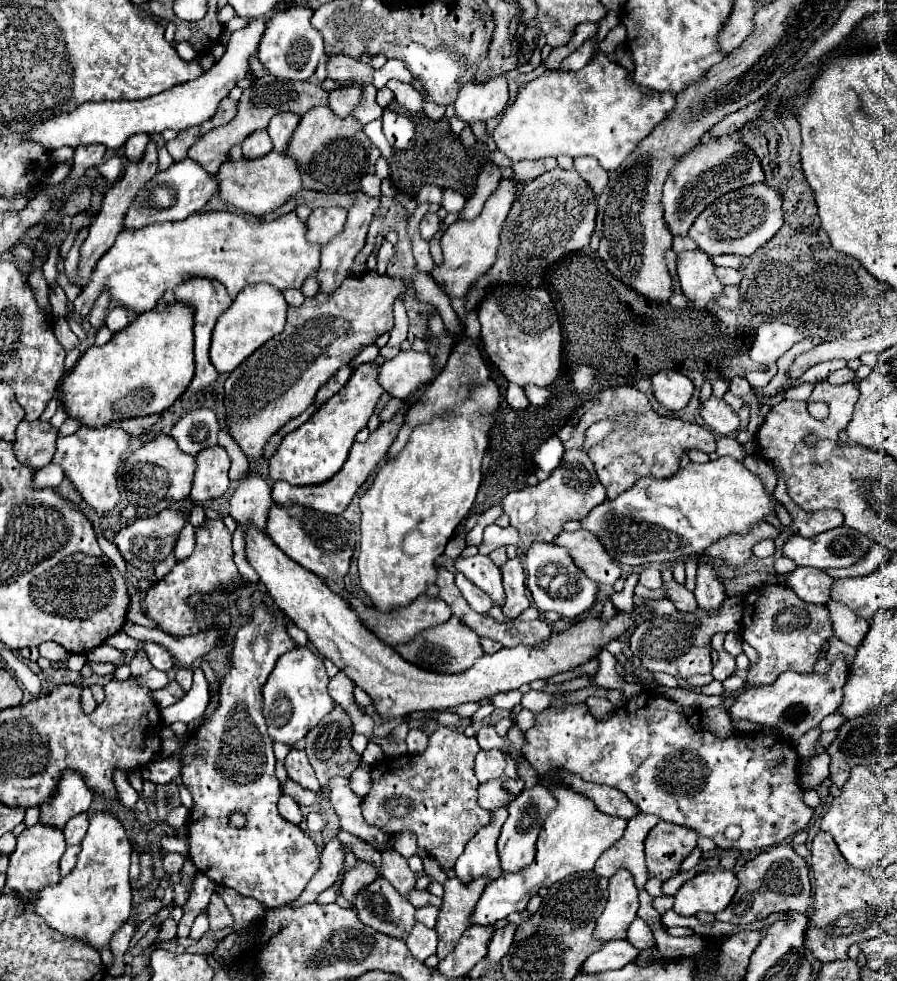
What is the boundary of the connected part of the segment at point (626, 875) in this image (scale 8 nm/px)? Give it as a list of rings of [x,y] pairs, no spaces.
[[[618,869],[610,877],[610,897],[604,913],[596,925],[596,939],[624,939],[626,929],[636,917],[638,911],[638,889],[634,885],[634,877],[626,869]]]

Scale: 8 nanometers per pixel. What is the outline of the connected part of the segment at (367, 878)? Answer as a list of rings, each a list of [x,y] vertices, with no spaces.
[[[358,861],[356,867],[352,867],[352,869],[346,873],[340,891],[342,891],[342,895],[354,905],[356,895],[358,895],[366,885],[370,885],[374,879],[378,879],[376,869],[374,869],[372,865],[368,865],[368,863],[364,863],[364,861]]]

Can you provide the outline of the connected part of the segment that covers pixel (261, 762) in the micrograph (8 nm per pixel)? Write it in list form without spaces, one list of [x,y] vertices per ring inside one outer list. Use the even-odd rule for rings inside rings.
[[[264,605],[254,609],[252,619],[236,633],[232,649],[232,669],[222,679],[218,709],[198,727],[194,739],[190,739],[194,741],[194,749],[204,751],[204,757],[194,759],[186,751],[186,763],[182,767],[182,783],[194,799],[194,809],[188,821],[192,863],[216,885],[230,887],[246,897],[254,897],[266,907],[280,907],[296,901],[308,881],[318,873],[322,861],[322,853],[316,841],[298,825],[292,825],[278,815],[276,803],[282,795],[282,789],[274,775],[276,759],[272,751],[272,739],[266,733],[266,719],[262,715],[262,685],[274,669],[276,659],[294,647],[296,643],[288,637],[282,617],[274,617]],[[232,811],[240,811],[246,815],[248,823],[244,829],[234,829],[228,825],[228,815]]]

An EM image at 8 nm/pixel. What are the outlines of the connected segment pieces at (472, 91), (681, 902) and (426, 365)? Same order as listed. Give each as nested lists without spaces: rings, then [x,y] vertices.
[[[506,77],[490,79],[486,83],[466,83],[454,103],[456,117],[466,125],[474,121],[488,121],[500,115],[508,101]]]
[[[708,869],[686,881],[678,893],[674,911],[680,915],[696,915],[700,911],[718,913],[734,897],[738,877],[730,869]]]
[[[400,351],[380,367],[378,383],[392,397],[408,397],[436,377],[436,363],[430,353]]]

